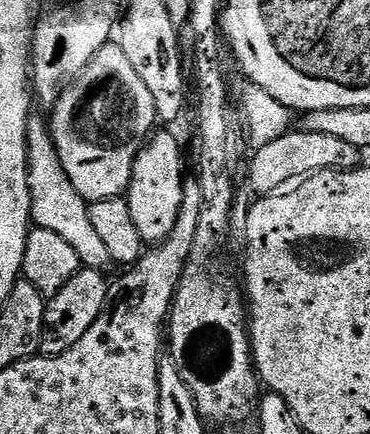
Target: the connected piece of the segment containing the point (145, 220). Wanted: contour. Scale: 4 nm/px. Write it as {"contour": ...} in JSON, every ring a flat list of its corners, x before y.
{"contour":[[161,130,150,135,148,143,141,150,131,173,127,192,131,217,139,228,139,237,145,245,162,243,171,233,171,229,175,229,179,205,183,205,183,189,187,178,185,163,181,160,180,141,169,132,172,130]]}

